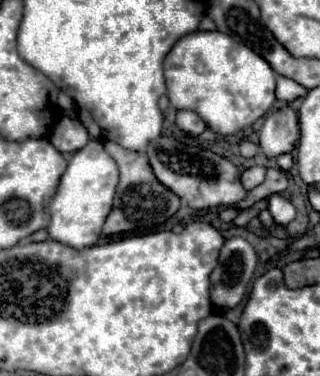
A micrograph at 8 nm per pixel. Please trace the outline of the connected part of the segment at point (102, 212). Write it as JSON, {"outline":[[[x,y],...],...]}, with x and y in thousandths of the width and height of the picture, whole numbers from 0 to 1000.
{"outline":[[[288,370],[275,375],[269,391],[231,407],[231,418],[213,434],[206,460],[188,476],[175,524],[163,529],[156,545],[156,598],[150,598],[150,625],[169,641],[225,652],[231,662],[263,662],[300,652],[319,598],[350,556],[356,513],[369,497],[369,439],[363,428],[325,402],[319,380]]]}

